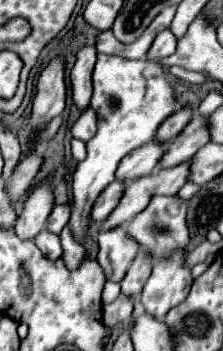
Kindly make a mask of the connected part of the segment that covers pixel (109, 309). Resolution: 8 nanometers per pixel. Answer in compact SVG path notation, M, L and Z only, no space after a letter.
M119 294L113 302L103 304L103 322L109 322L109 326L127 322L131 320L131 312L133 312L133 298Z

